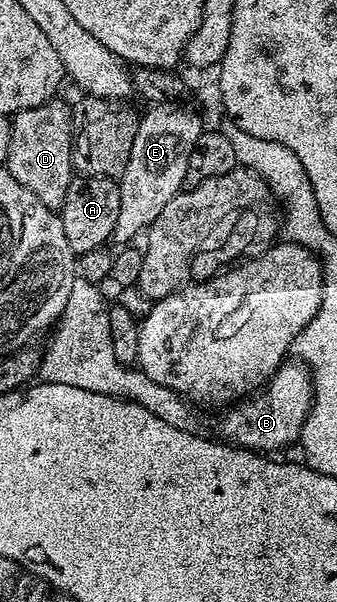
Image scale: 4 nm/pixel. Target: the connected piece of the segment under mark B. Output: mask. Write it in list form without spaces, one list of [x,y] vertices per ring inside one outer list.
[[[298,361],[284,362],[267,382],[262,393],[228,406],[219,419],[219,431],[226,442],[256,453],[279,453],[296,442],[311,412],[313,388],[306,367]]]

